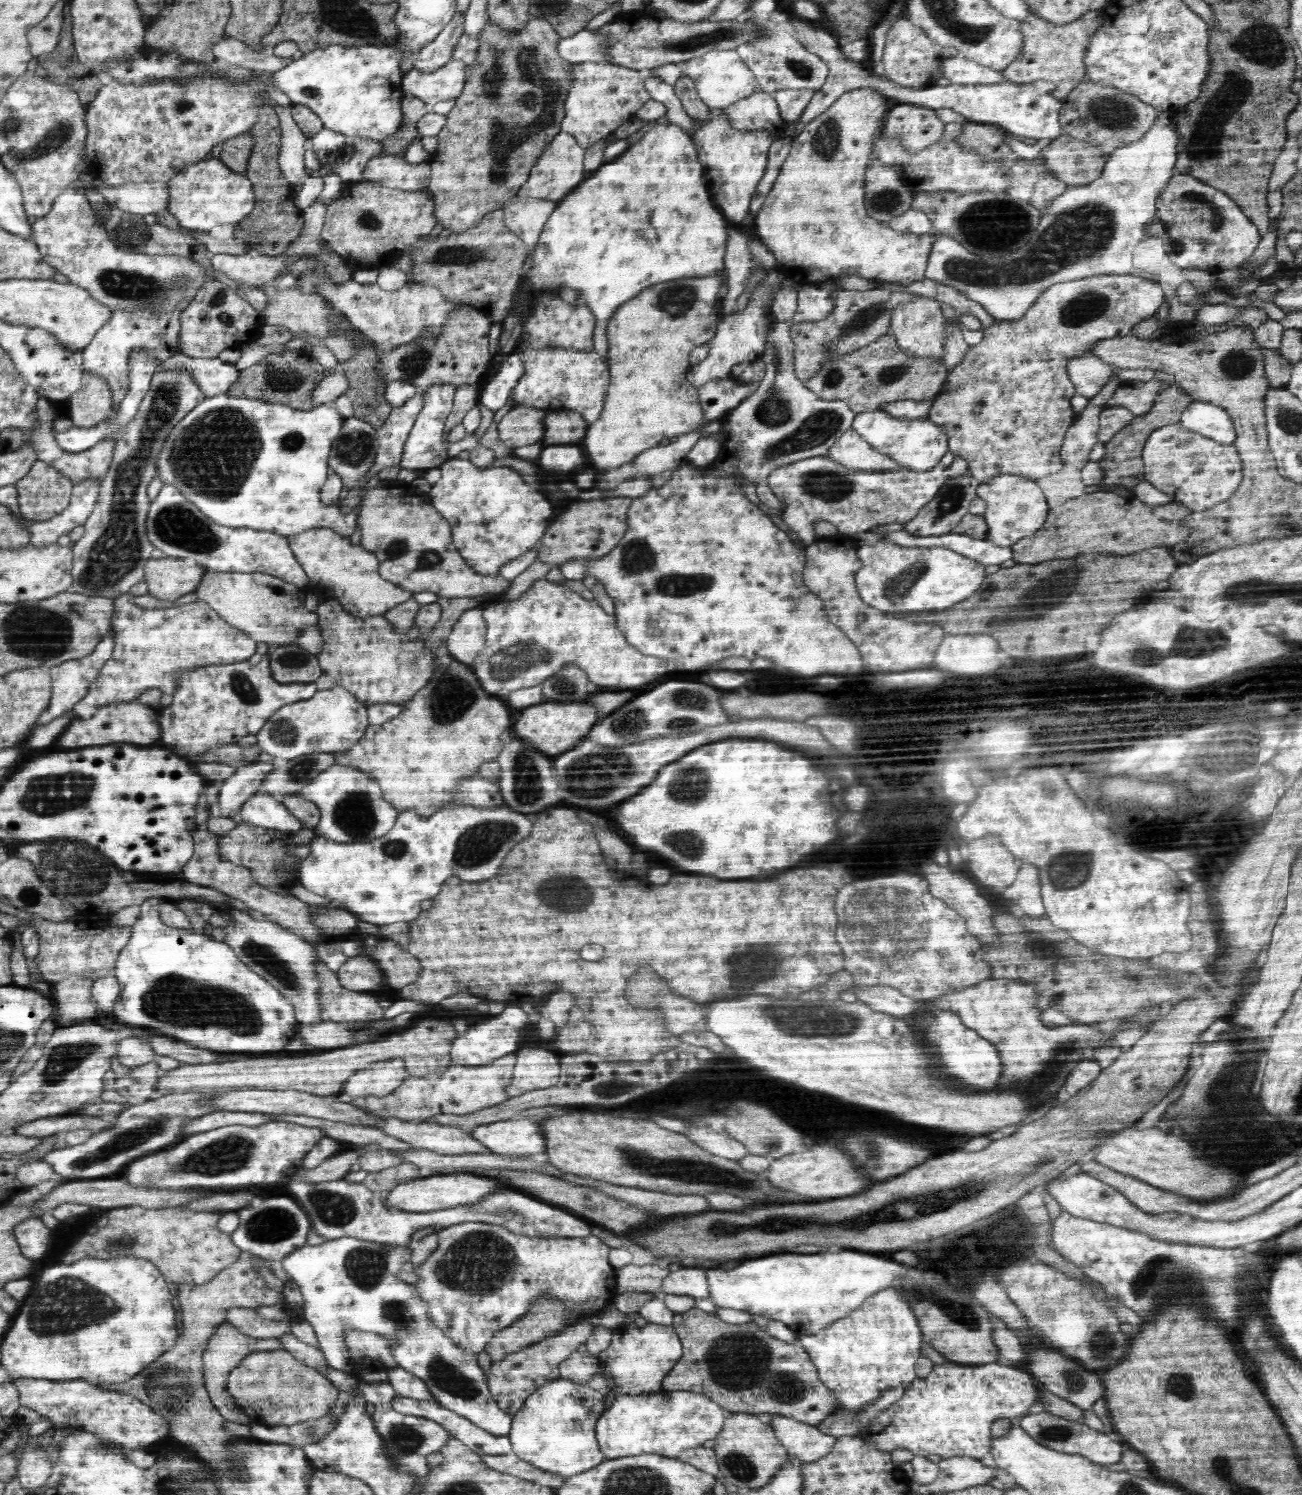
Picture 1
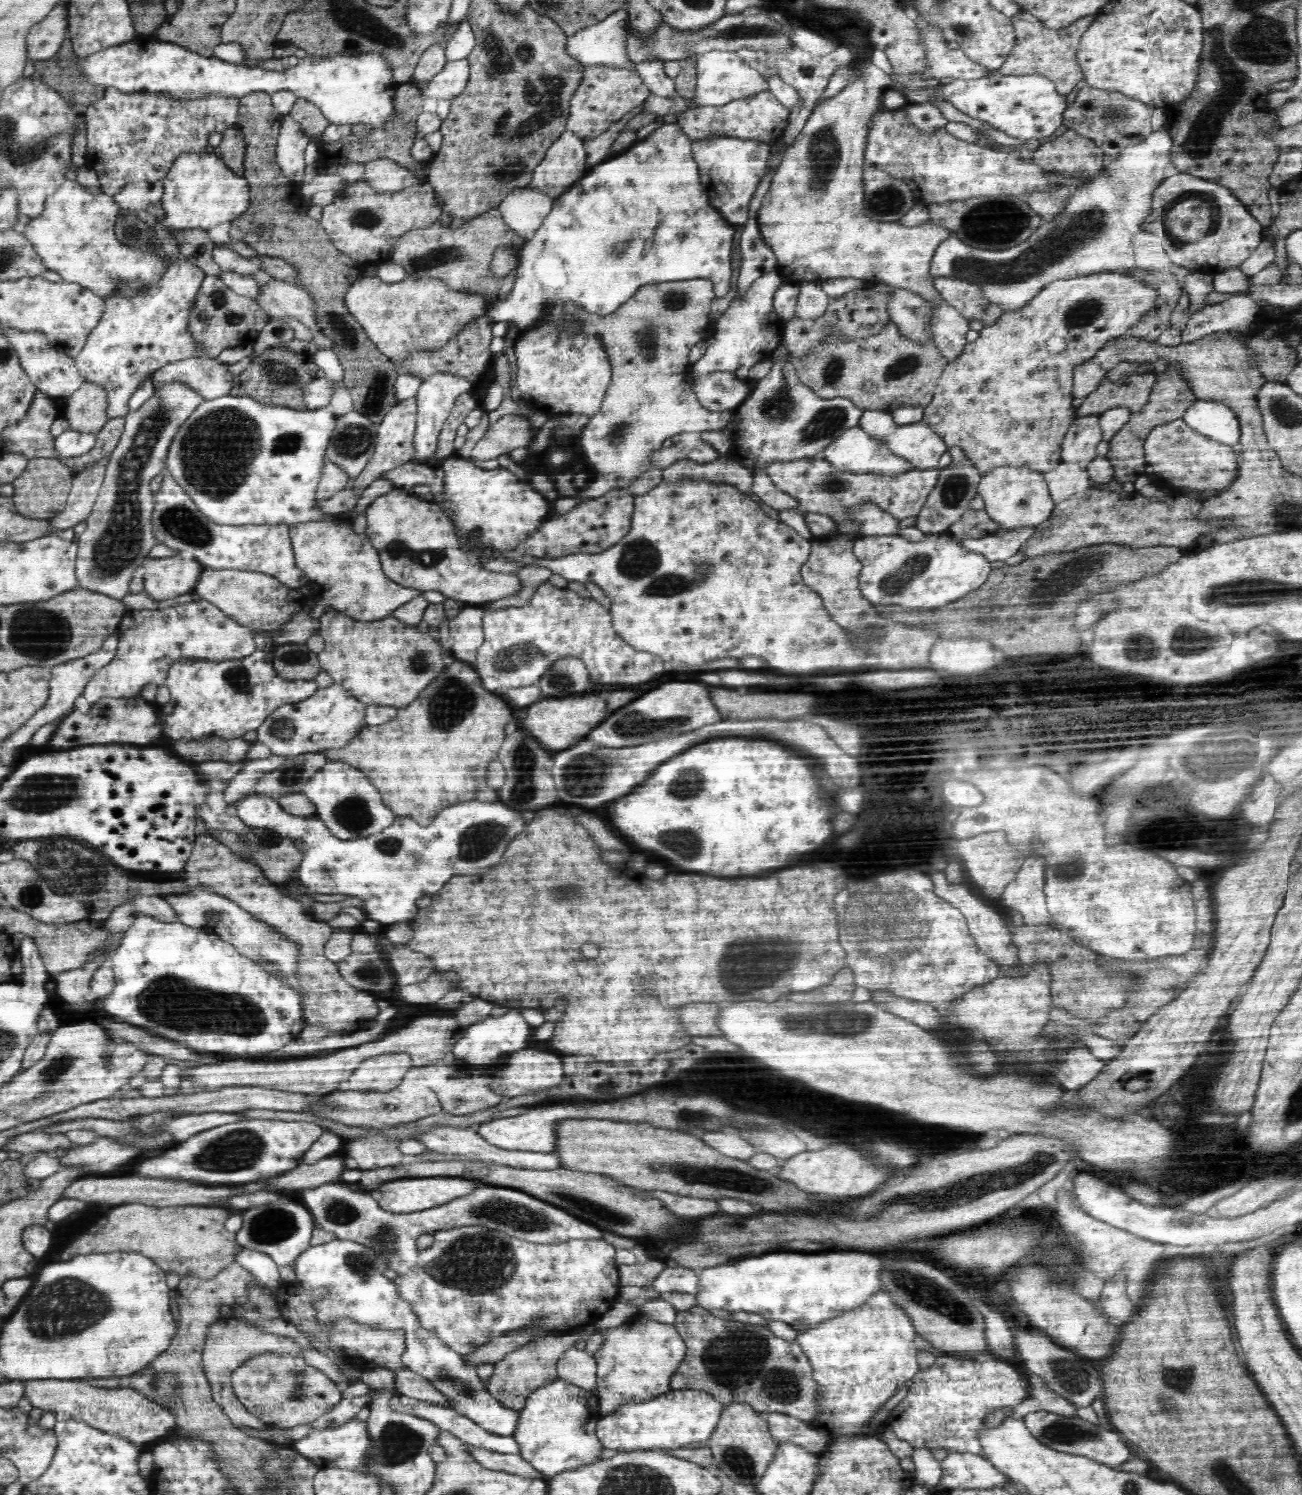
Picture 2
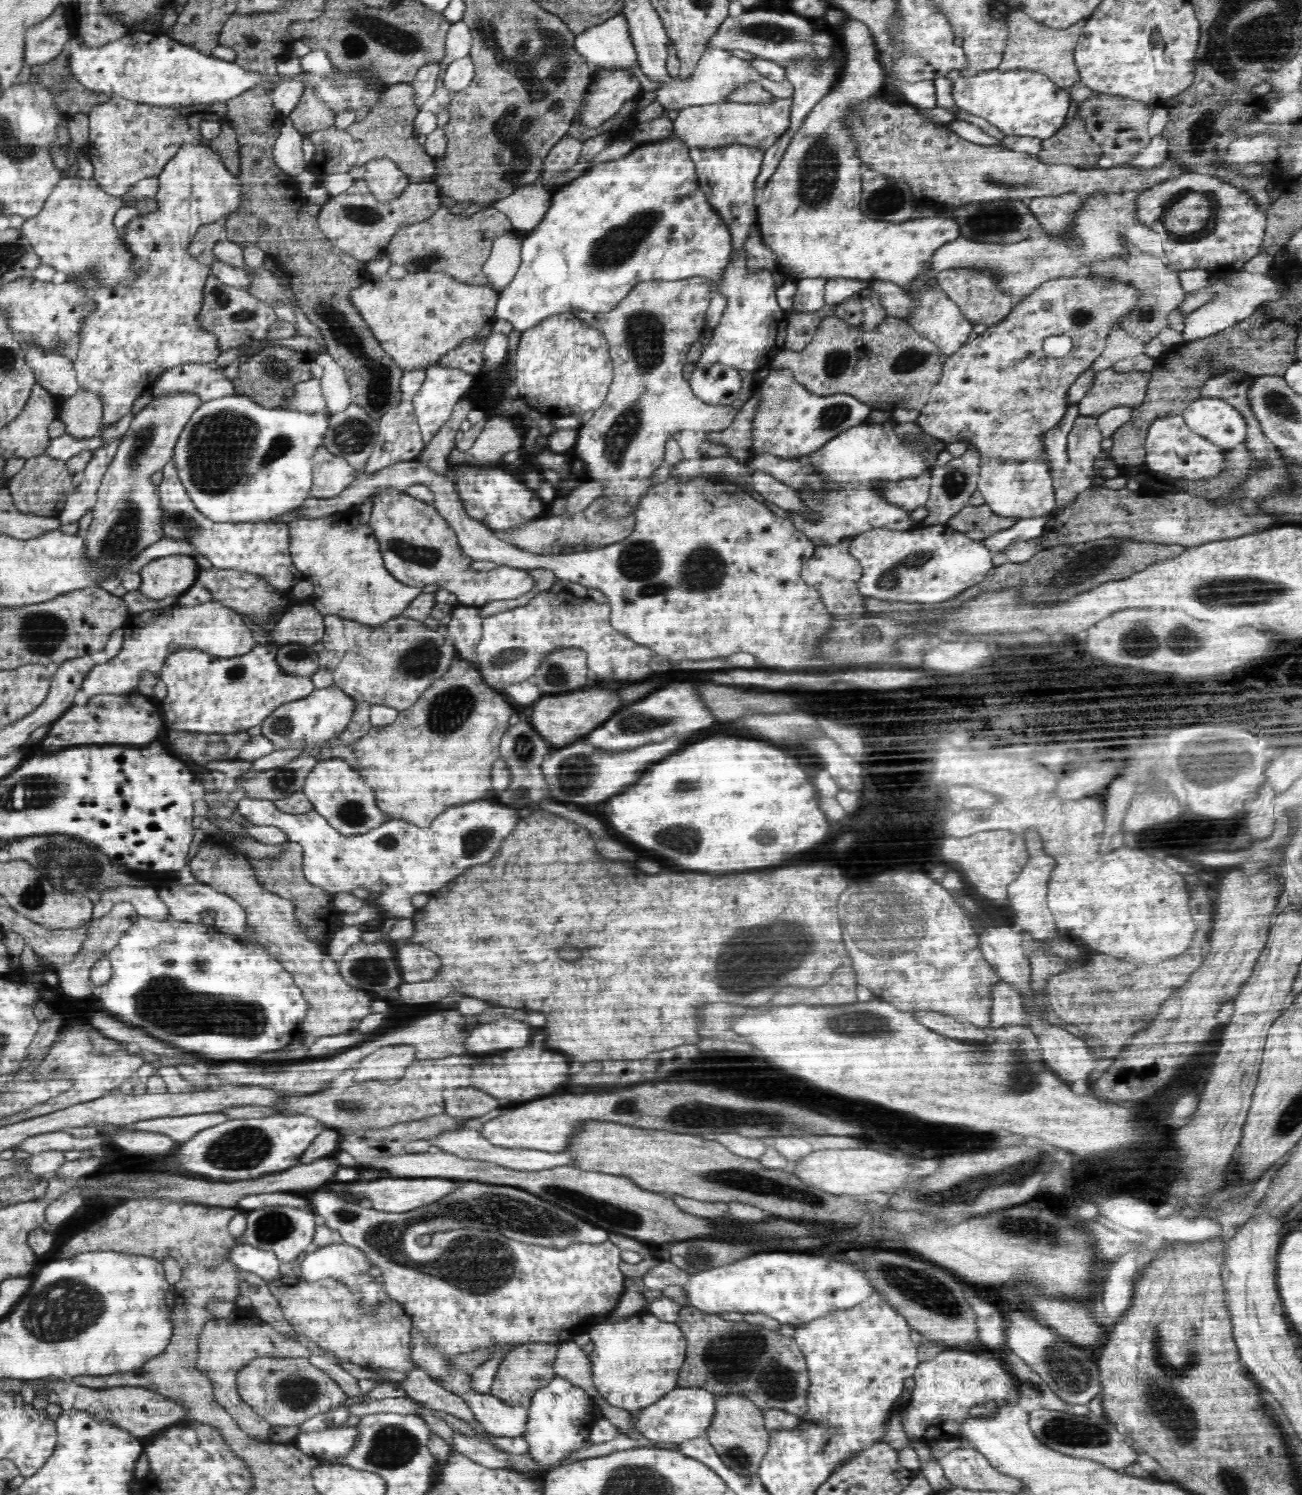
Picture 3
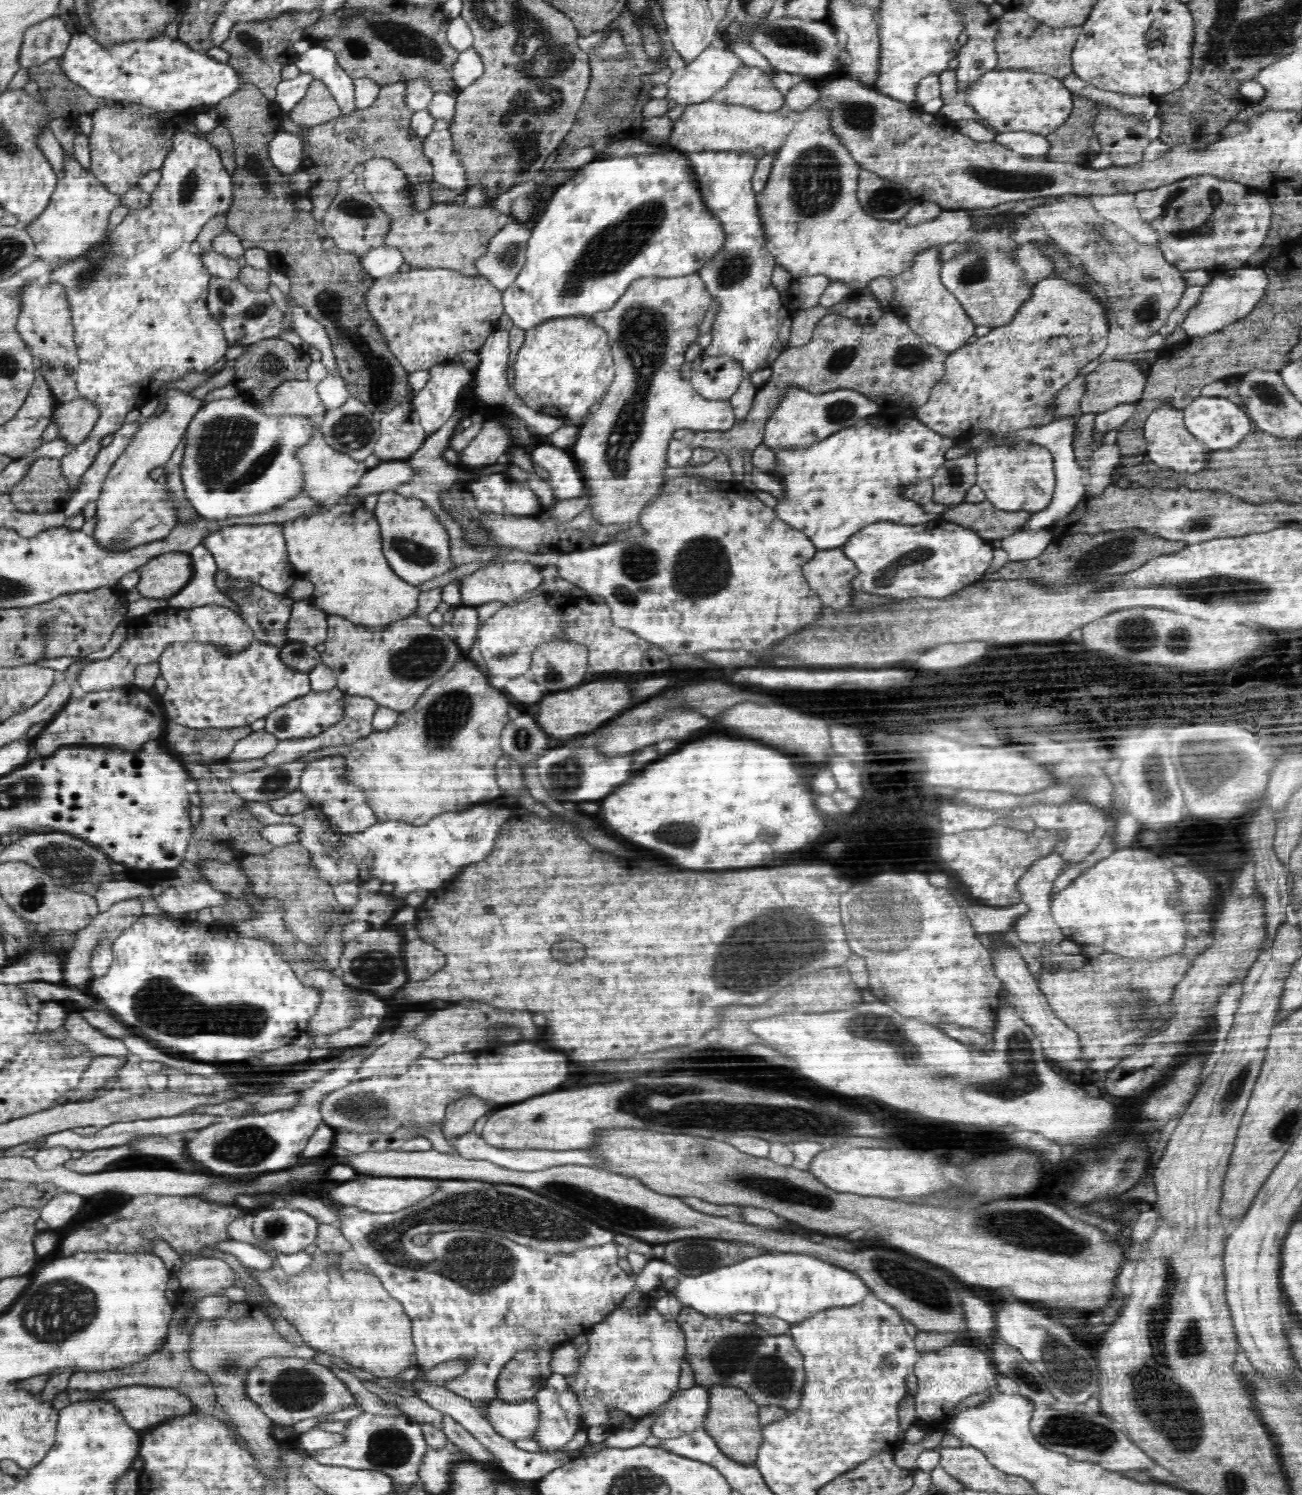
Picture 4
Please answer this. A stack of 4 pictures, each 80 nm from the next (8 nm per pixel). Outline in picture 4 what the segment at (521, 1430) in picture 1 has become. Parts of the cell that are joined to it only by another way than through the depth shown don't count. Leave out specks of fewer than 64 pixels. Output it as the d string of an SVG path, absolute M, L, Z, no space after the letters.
M553 1373L545 1380L545 1385L539 1388L534 1398L540 1406L540 1430L536 1432L534 1440L541 1446L541 1450L547 1454L554 1454L558 1450L562 1450L574 1438L574 1432L578 1432L580 1426L589 1428L583 1424L580 1418L580 1408L577 1406L577 1398L573 1396L572 1392L569 1392L565 1380L566 1378L563 1375Z

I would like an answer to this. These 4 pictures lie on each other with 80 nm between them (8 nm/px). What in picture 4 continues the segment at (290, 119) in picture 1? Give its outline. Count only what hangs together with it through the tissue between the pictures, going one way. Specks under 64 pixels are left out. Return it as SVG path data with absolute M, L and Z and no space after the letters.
M280 130L271 138L269 156L278 171L292 175L300 171L304 160L303 142L292 132Z

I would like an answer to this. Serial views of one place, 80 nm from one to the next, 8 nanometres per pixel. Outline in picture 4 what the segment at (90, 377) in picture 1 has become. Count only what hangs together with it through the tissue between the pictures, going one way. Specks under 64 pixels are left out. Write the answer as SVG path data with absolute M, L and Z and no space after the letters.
M76 396L68 402L57 403L52 422L59 428L58 437L64 440L65 444L74 446L88 438L99 416L94 404L89 404L88 400L81 400L80 396Z

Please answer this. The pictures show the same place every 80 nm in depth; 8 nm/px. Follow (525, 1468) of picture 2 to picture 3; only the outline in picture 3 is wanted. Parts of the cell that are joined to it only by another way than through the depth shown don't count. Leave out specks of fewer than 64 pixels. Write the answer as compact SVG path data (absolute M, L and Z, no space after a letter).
M455 1430L452 1435L454 1435L454 1438L452 1438L454 1448L470 1460L490 1469L511 1469L508 1453L498 1451L492 1445L480 1442L475 1438L458 1434Z

